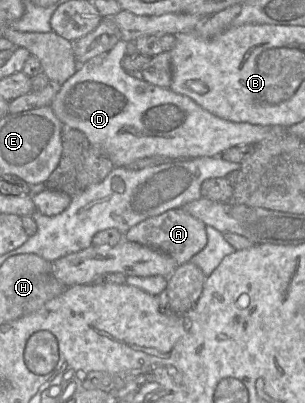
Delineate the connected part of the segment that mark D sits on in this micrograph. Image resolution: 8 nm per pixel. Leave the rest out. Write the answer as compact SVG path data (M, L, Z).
M119 40L110 51L93 57L84 64L79 64L77 71L58 87L50 104L62 124L82 132L89 144L102 151L114 167L125 167L138 159L153 156L164 156L172 160L216 157L232 147L256 145L267 138L273 126L236 123L221 119L187 96L130 76L121 65L126 46L126 41Z

